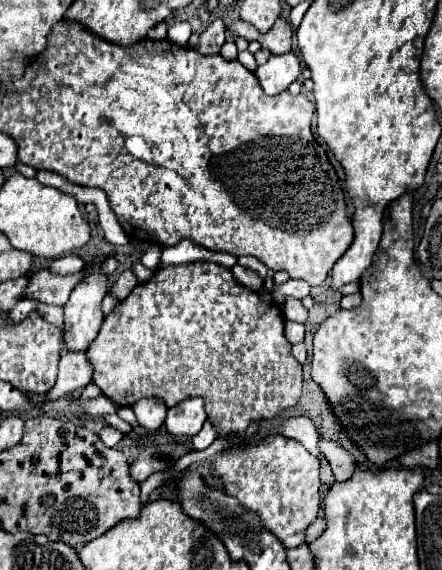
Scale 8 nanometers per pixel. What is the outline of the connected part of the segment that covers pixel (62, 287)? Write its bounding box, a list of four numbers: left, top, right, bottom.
[25,269,79,305]

